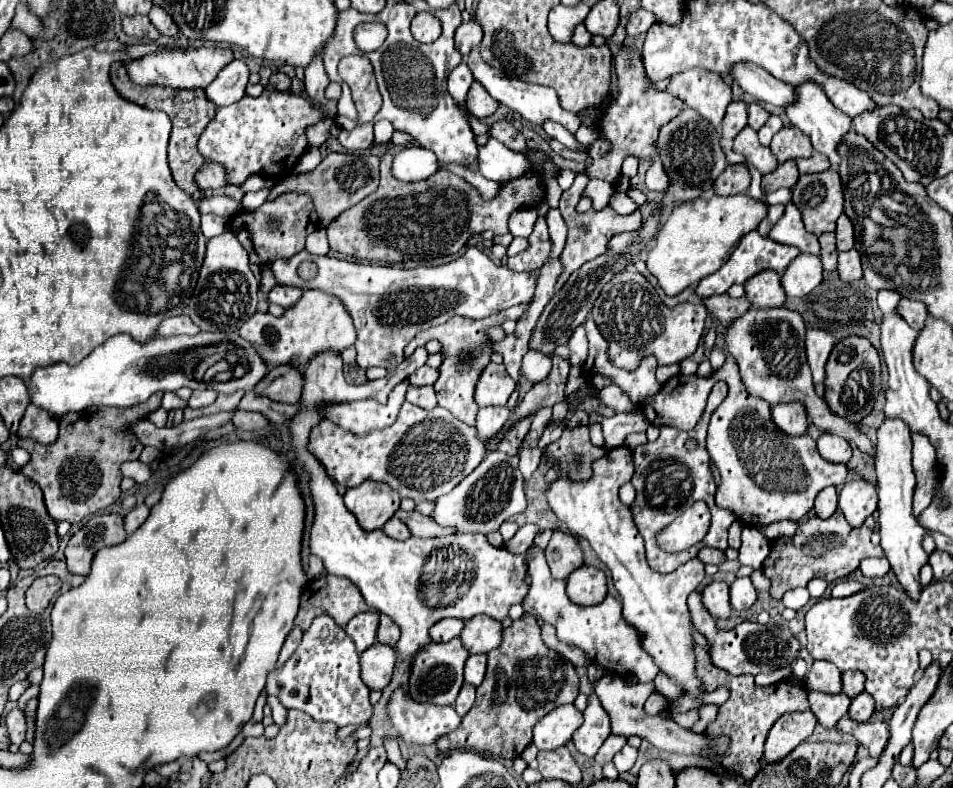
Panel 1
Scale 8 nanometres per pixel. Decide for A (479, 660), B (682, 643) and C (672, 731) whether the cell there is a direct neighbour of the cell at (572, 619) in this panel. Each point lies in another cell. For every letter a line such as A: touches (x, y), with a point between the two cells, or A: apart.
A: apart
B: touches (639, 636)
C: touches (646, 682)

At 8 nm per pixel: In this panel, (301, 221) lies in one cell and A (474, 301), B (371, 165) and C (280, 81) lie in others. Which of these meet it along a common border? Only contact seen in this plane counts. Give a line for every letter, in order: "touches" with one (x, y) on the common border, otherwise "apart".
A: touches (287, 257)
B: touches (296, 193)
C: apart

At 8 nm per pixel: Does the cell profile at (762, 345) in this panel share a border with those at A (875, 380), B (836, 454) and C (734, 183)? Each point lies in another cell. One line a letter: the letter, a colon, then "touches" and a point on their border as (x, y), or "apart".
A: touches (838, 414)
B: touches (838, 435)
C: apart

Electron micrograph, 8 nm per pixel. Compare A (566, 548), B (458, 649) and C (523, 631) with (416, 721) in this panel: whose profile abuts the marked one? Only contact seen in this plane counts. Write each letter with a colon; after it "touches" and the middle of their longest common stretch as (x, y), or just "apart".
A: apart
B: touches (426, 702)
C: touches (450, 731)

